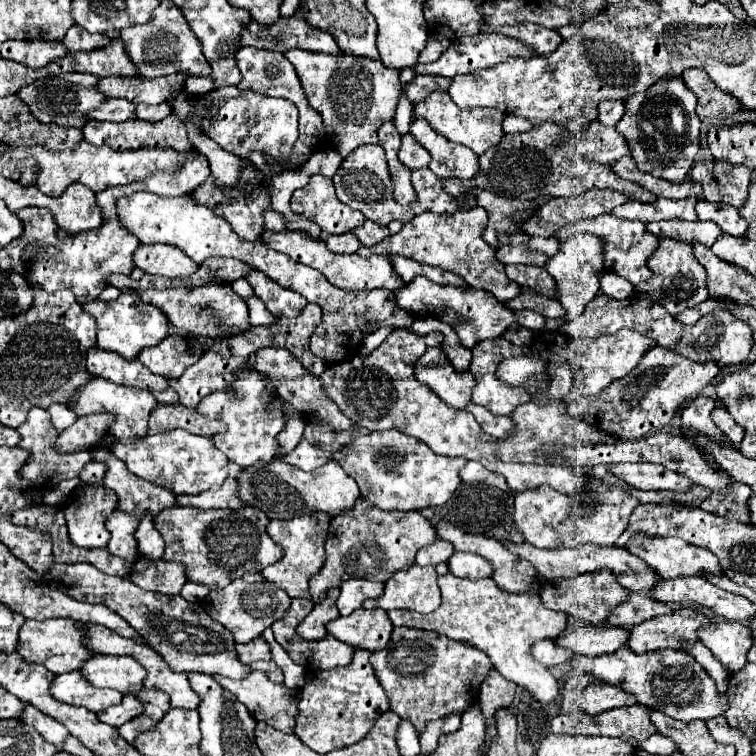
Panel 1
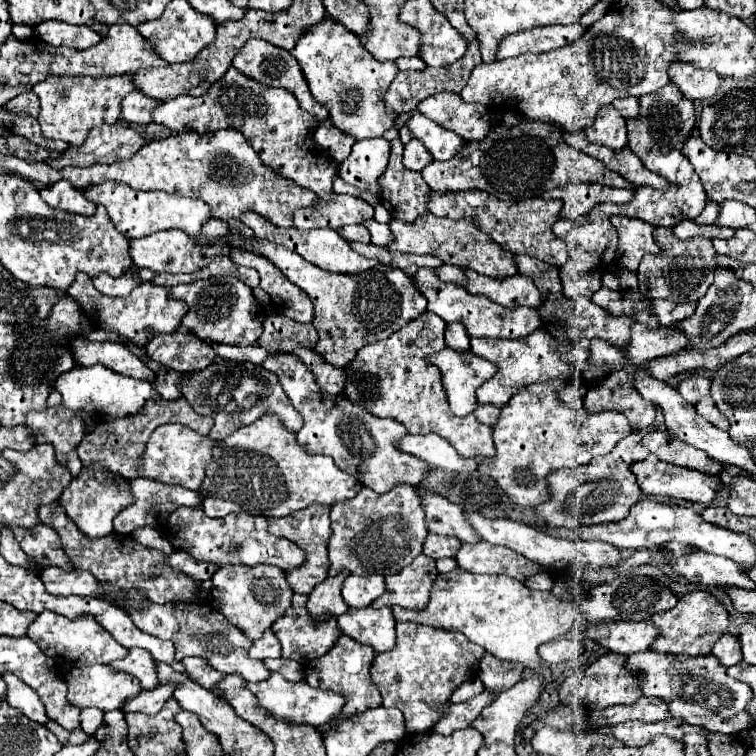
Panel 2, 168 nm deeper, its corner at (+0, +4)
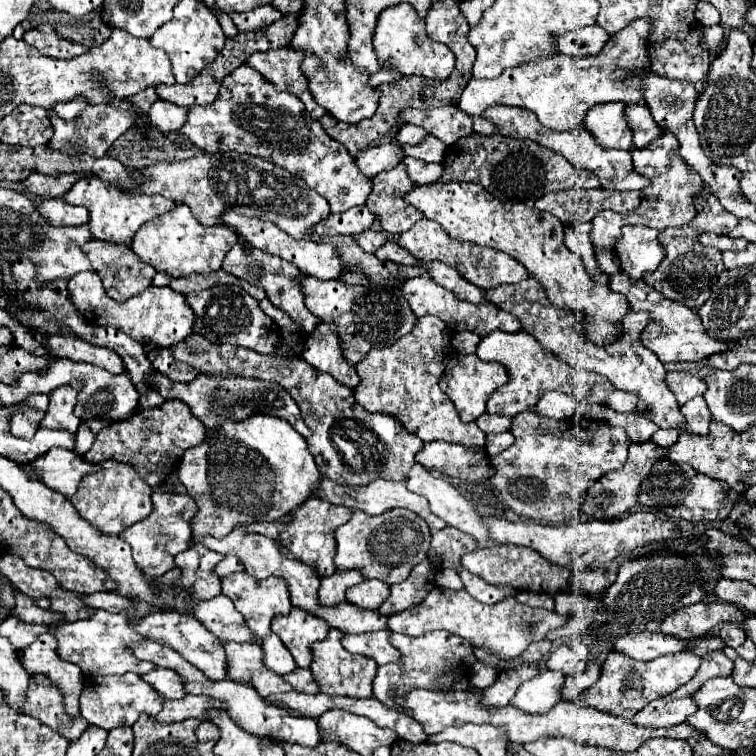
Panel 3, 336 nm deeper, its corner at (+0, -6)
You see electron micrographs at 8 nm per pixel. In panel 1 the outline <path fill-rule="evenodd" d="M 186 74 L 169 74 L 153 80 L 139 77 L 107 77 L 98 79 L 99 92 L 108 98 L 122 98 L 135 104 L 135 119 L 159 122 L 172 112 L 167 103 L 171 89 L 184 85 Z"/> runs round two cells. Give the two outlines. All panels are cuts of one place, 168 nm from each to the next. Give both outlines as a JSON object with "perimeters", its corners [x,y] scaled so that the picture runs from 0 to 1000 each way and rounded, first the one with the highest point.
{"perimeters":[[[[224,98],[202,106],[184,102],[142,102],[130,104],[131,122],[143,130],[161,130],[175,138],[209,139],[221,135],[226,118],[243,112],[246,98]]],[[[214,135],[209,139],[183,138],[179,139],[179,157],[190,159],[198,163],[210,161],[224,153],[228,148],[226,138]]]]}

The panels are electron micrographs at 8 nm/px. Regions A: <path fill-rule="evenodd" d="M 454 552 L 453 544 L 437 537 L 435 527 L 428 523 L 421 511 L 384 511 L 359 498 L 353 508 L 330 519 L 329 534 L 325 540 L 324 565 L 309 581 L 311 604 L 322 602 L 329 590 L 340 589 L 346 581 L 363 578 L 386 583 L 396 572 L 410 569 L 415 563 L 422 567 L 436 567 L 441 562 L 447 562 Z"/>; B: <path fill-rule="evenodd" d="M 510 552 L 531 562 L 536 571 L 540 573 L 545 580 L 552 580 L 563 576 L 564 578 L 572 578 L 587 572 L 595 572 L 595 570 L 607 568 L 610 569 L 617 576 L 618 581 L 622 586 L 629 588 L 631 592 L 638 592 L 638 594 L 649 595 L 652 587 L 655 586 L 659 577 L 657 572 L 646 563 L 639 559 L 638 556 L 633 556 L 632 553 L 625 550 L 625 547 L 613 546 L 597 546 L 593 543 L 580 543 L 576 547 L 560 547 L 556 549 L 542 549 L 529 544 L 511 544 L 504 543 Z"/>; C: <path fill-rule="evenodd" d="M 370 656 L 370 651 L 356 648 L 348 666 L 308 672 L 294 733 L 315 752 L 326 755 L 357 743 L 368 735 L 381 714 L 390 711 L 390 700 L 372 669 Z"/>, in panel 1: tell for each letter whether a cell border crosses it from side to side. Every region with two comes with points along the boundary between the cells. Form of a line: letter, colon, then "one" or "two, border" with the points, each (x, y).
A: two, border (436, 536), (432, 543), (424, 546), (415, 555), (415, 562)
B: one
C: one

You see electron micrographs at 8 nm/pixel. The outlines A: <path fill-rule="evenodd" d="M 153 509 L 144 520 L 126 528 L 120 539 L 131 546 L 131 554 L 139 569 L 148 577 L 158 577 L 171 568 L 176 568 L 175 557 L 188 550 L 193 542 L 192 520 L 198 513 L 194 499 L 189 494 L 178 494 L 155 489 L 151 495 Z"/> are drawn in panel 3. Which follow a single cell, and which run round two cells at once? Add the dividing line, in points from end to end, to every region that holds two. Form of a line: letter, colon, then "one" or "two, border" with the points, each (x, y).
A: one

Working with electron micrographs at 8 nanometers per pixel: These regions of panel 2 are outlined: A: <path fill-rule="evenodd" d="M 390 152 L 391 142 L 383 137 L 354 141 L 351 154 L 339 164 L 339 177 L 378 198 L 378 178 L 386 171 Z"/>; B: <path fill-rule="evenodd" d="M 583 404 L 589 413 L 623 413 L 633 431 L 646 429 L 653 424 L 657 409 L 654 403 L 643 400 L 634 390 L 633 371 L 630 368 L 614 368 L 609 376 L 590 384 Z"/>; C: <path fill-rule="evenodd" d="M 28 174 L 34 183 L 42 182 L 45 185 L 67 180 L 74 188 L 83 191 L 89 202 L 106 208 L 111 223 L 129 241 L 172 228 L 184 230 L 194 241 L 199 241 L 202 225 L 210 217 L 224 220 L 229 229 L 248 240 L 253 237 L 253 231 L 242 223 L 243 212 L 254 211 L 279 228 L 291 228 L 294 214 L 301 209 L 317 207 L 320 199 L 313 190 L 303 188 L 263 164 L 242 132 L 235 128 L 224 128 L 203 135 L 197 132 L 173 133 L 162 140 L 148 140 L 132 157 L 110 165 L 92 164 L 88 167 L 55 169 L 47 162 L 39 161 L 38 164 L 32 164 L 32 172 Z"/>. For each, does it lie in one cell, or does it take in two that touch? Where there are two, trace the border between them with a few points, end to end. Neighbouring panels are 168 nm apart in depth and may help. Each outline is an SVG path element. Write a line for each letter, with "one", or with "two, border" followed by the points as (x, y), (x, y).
A: one
B: one
C: two, border (83, 190), (91, 183), (110, 180), (134, 189), (197, 196), (206, 204), (211, 216)

